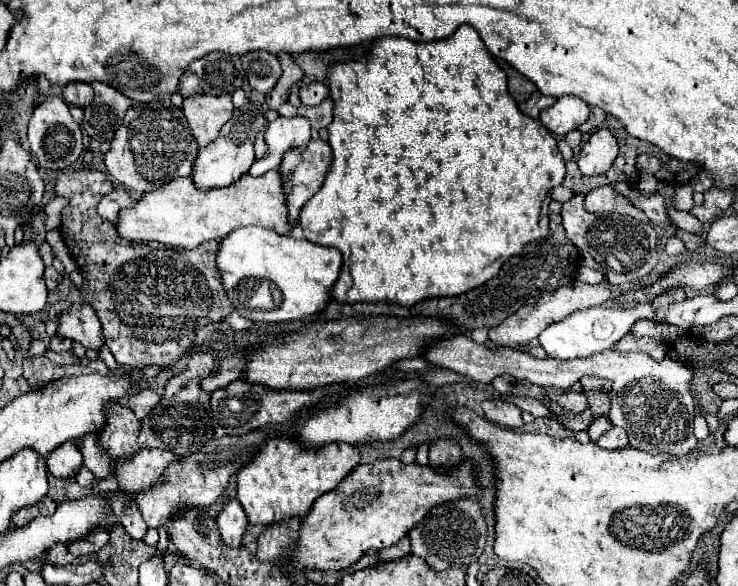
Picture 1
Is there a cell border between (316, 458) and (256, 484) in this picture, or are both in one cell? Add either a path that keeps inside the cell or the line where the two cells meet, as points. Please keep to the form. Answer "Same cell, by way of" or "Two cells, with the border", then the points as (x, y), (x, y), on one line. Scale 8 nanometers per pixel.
Same cell, by way of (301, 481), (276, 489)

